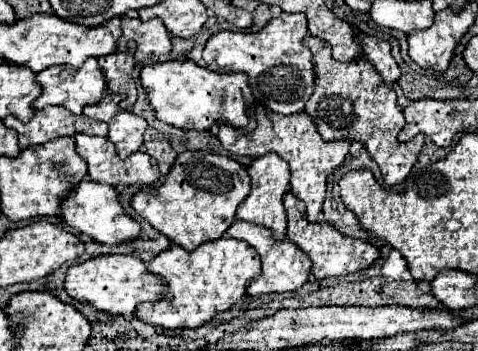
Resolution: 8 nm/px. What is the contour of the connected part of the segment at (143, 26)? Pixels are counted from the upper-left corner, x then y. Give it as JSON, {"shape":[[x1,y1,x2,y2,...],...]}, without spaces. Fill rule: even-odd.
{"shape":[[122,17,122,37,118,39,118,51,126,51,126,43,134,39,138,49,136,49,136,61,150,61,150,59,158,59,162,55,168,55,172,51,172,39,170,39,170,33,166,31,164,23,160,19,150,19,150,21,140,21,140,19,128,19,128,17]]}

